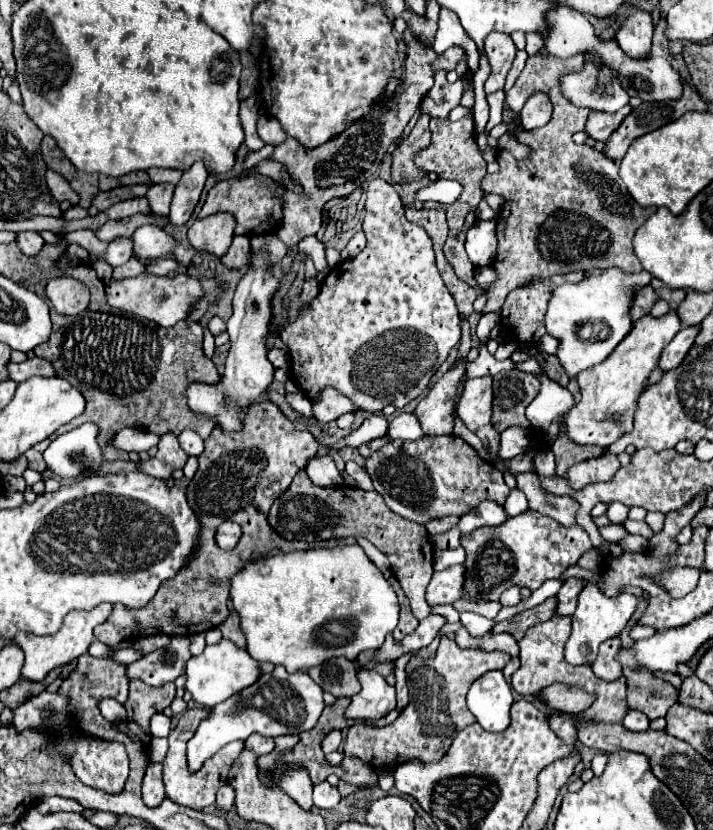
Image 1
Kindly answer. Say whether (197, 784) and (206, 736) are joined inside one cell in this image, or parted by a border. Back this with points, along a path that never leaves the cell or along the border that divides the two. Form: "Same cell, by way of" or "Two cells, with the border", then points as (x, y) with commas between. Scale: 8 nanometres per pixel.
Two cells, with the border (207, 717), (201, 720), (197, 731), (186, 745), (186, 767), (188, 767), (190, 775), (198, 772), (208, 759), (212, 759), (224, 747)

